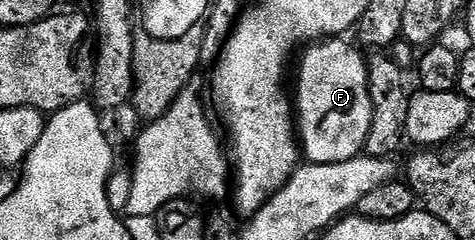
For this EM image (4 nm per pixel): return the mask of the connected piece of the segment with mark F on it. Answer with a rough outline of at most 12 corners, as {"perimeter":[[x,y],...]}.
{"perimeter":[[342,38],[301,53],[296,132],[344,162],[372,126],[368,60]]}

